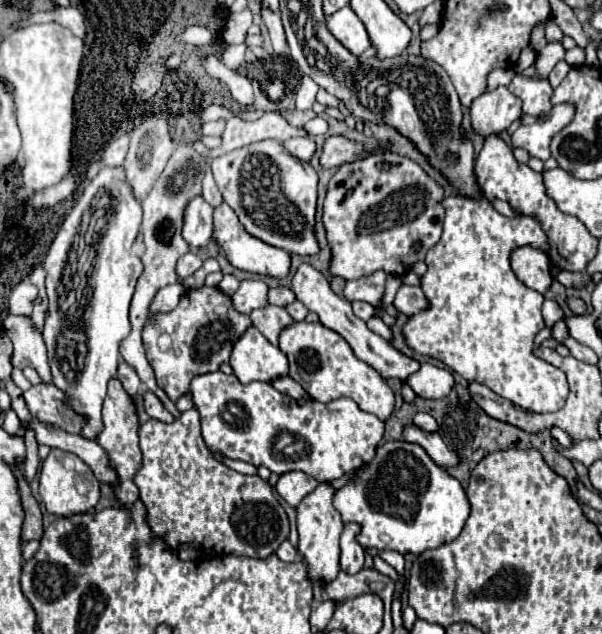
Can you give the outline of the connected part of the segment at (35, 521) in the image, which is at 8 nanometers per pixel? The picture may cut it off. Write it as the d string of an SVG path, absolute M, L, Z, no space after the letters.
M16 474L16 478L20 478L20 496L22 496L22 506L24 506L24 512L26 512L26 518L24 518L24 526L22 526L22 540L40 540L42 538L42 512L40 512L40 506L38 502L34 500L32 492L30 492L30 486L24 482L24 476L22 474Z

